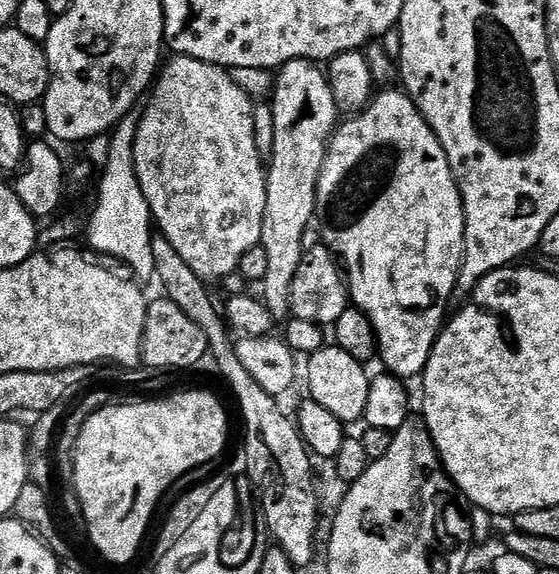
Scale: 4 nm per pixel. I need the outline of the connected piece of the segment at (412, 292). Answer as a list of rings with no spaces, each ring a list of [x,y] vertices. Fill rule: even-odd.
[[[402,89],[387,90],[384,94],[376,93],[371,101],[358,111],[347,123],[340,125],[332,133],[331,140],[327,144],[327,152],[323,156],[323,167],[319,169],[319,179],[315,185],[315,212],[314,225],[319,225],[318,241],[334,252],[341,259],[341,270],[345,275],[345,285],[350,301],[354,309],[360,310],[371,321],[371,327],[375,333],[378,361],[383,361],[388,371],[400,380],[408,380],[414,376],[422,375],[427,363],[431,348],[439,337],[439,331],[445,322],[442,306],[451,298],[455,290],[455,270],[451,267],[451,261],[455,258],[455,245],[460,245],[461,230],[457,225],[457,219],[461,214],[458,190],[455,187],[454,178],[450,174],[446,158],[438,147],[434,135],[427,129],[425,121],[419,116],[419,111],[411,103],[411,99],[403,93]]]

